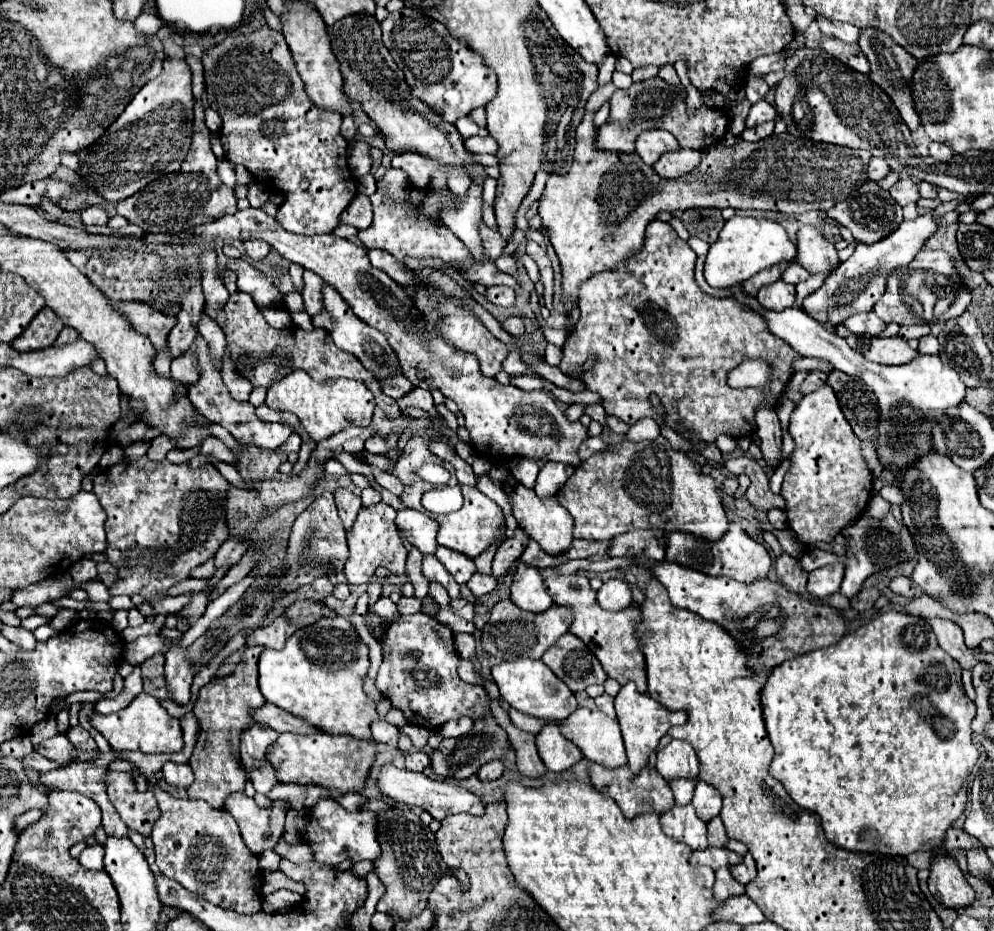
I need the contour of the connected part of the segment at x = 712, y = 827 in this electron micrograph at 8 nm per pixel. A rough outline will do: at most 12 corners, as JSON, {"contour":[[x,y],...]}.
{"contour":[[714,817],[708,823],[708,843],[722,847],[726,837],[722,819]]}

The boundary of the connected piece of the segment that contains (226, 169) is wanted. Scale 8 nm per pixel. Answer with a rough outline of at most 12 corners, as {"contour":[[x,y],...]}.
{"contour":[[225,157],[218,160],[217,173],[225,185],[237,185],[234,165]]}

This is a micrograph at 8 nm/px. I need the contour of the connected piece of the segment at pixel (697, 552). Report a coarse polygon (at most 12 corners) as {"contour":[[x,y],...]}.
{"contour":[[738,523],[718,541],[672,531],[666,561],[754,581],[770,553]]}

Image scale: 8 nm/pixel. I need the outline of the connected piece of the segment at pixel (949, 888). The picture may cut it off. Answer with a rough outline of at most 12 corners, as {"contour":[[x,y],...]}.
{"contour":[[936,855],[930,893],[948,909],[966,909],[976,893],[958,863]]}

